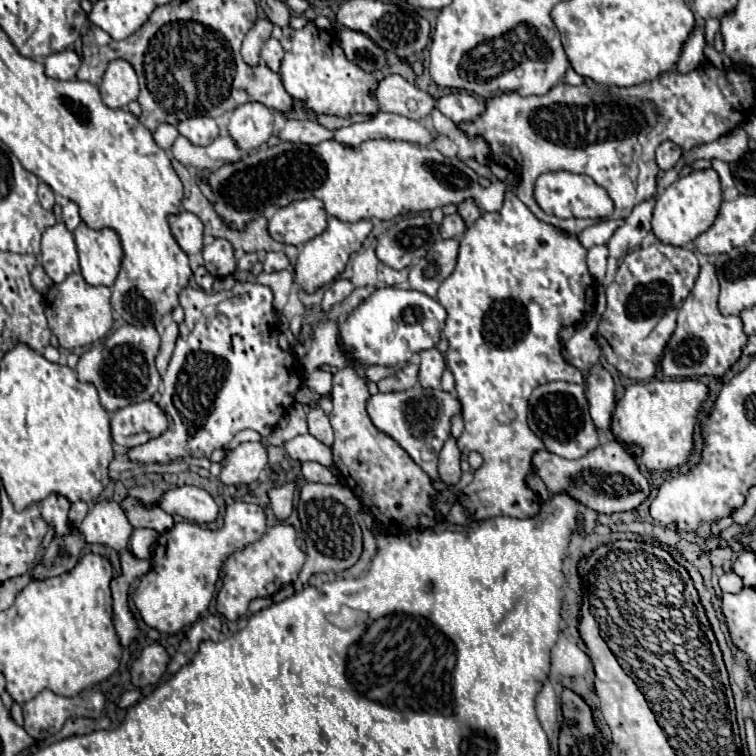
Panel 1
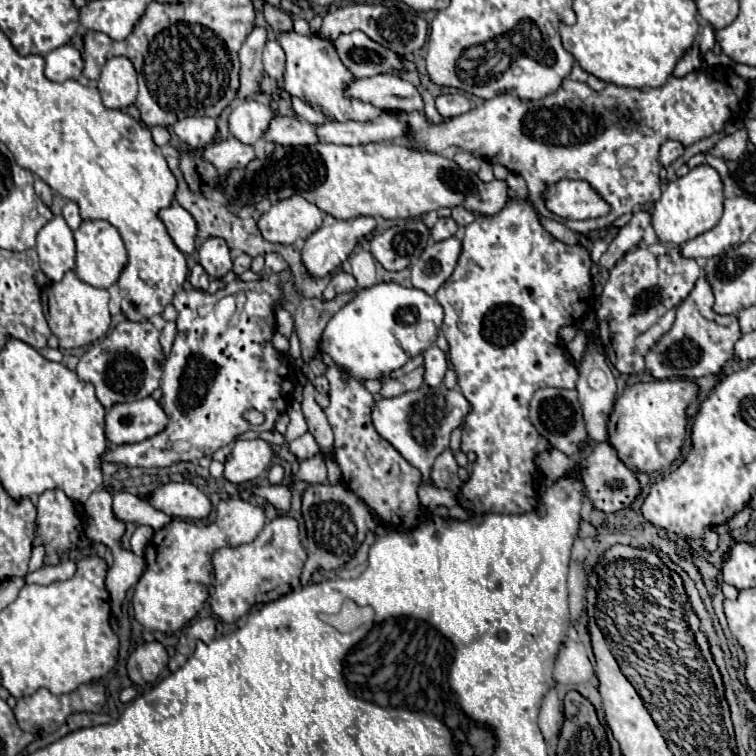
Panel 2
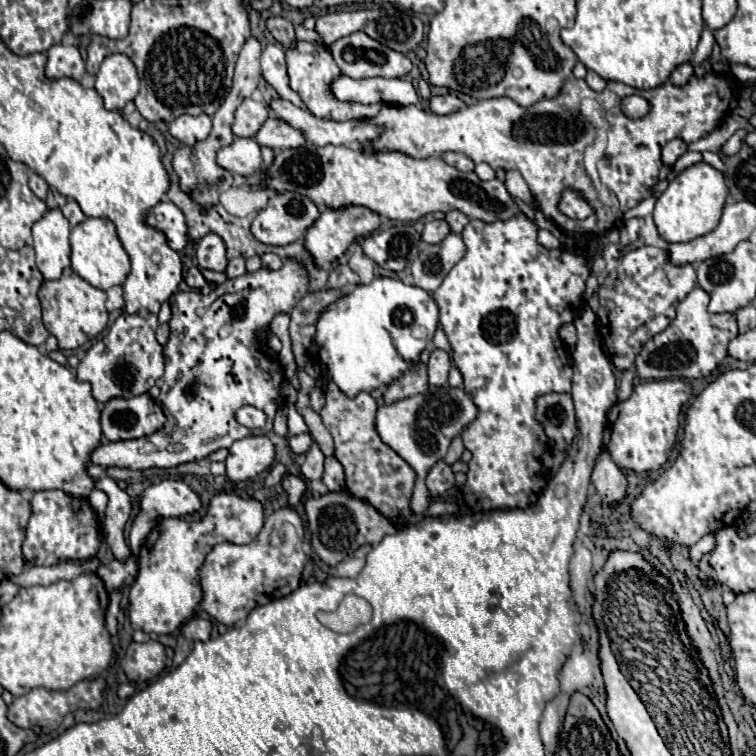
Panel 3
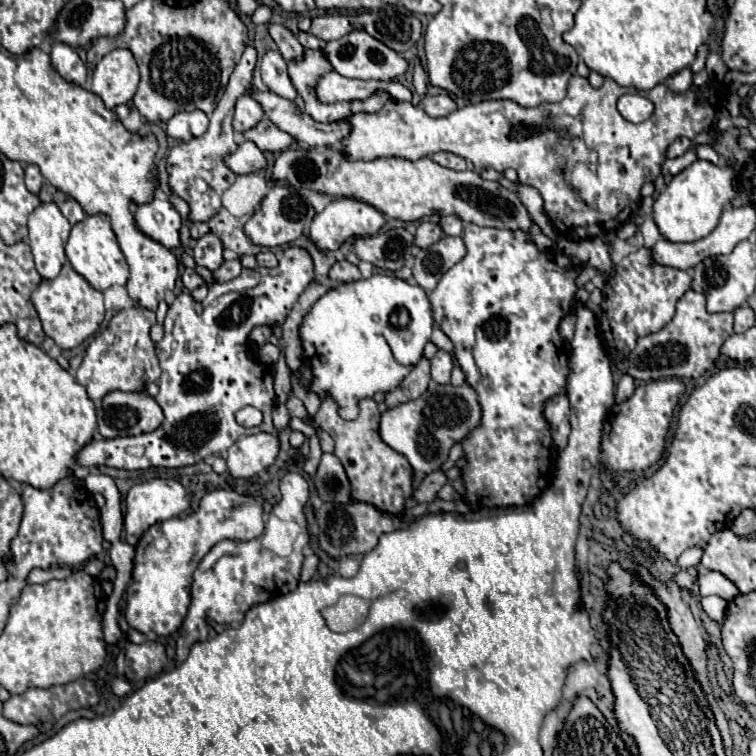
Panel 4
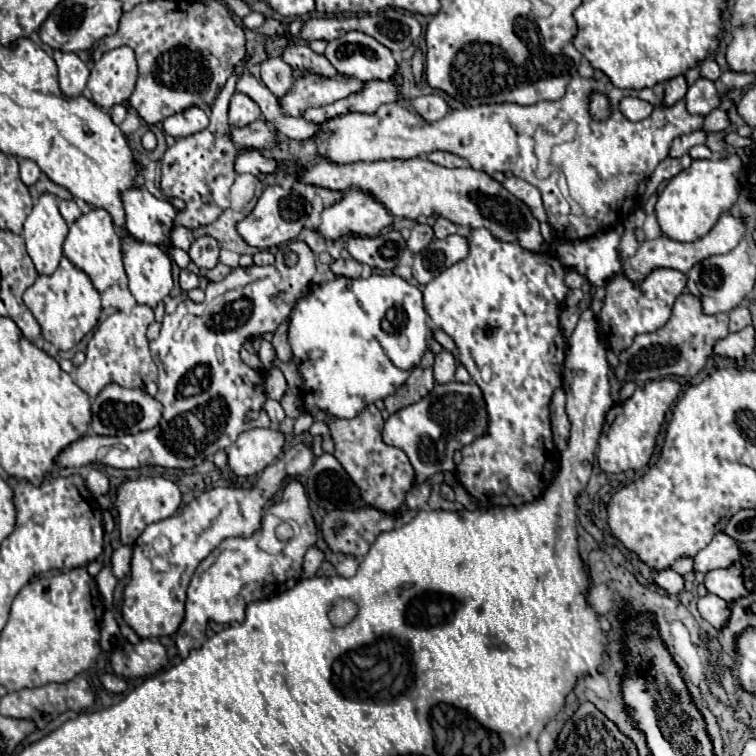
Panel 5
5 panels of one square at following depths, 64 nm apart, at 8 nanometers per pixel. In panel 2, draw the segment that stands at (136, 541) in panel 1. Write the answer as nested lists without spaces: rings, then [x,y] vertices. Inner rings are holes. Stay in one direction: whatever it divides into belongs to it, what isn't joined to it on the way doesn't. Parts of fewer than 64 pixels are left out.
[[[138,526],[132,536],[132,552],[136,556],[144,556],[144,548],[151,542],[154,530],[149,526]]]

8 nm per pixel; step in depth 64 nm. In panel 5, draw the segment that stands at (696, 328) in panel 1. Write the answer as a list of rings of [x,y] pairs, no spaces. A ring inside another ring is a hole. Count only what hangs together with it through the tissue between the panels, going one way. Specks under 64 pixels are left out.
[[[684,292],[676,298],[672,316],[666,326],[652,334],[636,336],[632,346],[620,354],[620,366],[614,370],[614,374],[622,382],[646,382],[664,376],[692,378],[706,366],[708,358],[714,354],[714,344],[728,334],[728,314],[708,316],[702,312],[700,298]]]

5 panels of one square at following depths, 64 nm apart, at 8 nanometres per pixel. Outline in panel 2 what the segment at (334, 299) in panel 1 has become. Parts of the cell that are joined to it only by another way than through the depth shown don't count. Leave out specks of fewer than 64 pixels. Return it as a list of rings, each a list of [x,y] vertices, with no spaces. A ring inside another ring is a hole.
[[[336,272],[330,280],[330,284],[326,286],[324,290],[324,300],[334,300],[338,294],[344,294],[344,292],[350,292],[356,288],[356,280],[352,274],[346,274],[346,272]]]

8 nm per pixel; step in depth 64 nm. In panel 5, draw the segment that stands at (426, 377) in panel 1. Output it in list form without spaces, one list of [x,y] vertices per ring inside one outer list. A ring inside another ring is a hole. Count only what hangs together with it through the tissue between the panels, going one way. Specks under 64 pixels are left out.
[[[442,350],[440,354],[436,354],[436,360],[434,360],[434,380],[438,384],[452,382],[454,370],[456,370],[456,360],[454,360],[454,356],[450,352]]]

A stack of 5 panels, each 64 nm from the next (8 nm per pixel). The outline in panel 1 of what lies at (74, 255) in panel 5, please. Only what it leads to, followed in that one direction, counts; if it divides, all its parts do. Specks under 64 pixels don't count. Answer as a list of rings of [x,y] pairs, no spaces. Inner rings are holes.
[[[80,222],[74,238],[84,280],[90,286],[112,286],[122,262],[122,246],[116,232],[108,228],[92,230]]]

